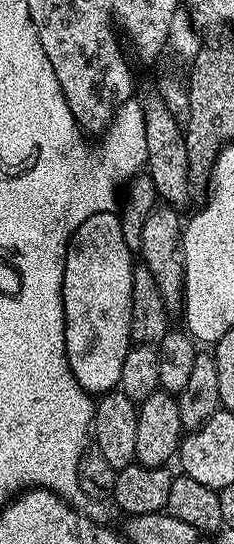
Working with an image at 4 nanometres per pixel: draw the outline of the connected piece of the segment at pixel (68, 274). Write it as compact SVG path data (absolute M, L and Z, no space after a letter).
M115 210L97 212L77 228L67 245L63 265L63 339L67 363L81 388L92 396L102 396L118 387L121 364L131 349L131 313L133 312L133 272L137 262L125 244L122 220Z

